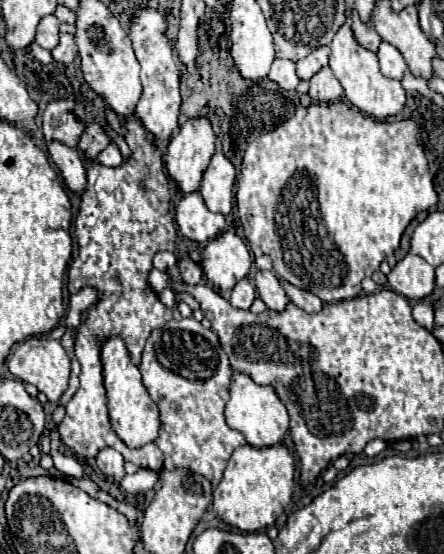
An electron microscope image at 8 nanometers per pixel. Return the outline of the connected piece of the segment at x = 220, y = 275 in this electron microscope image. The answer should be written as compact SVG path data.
M225 231L207 243L201 267L205 279L217 291L231 291L239 279L247 277L251 269L251 253L235 231Z

